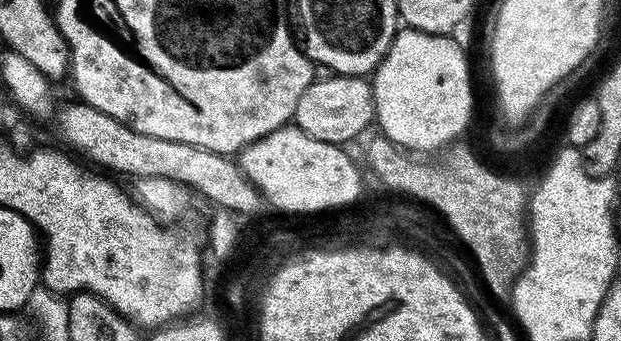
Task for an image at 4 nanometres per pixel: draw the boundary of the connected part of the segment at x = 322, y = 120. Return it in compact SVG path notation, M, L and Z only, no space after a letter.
M334 74L332 78L319 78L299 96L299 104L293 113L295 124L307 136L315 136L315 140L324 142L336 142L346 144L352 138L357 138L370 125L375 122L375 111L373 108L373 84L368 77L358 76L355 74Z

